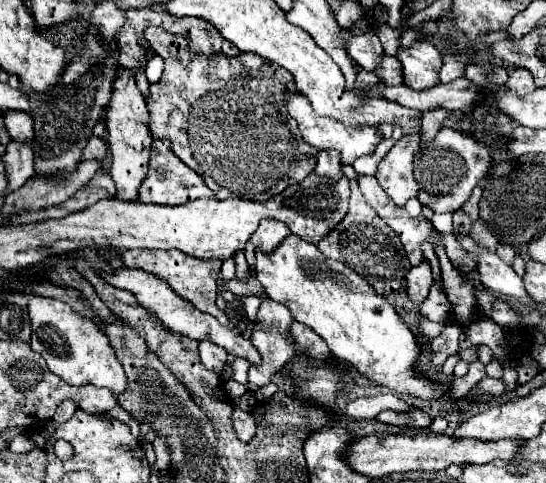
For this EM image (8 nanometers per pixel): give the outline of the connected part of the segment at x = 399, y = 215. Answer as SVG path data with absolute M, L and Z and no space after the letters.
M360 176L358 186L360 186L362 194L366 196L366 202L400 236L406 256L410 260L410 266L418 266L424 260L422 244L430 242L430 236L434 232L432 222L424 216L412 218L404 208L396 206L388 198L388 194L384 194L384 190L380 188L380 184L374 176Z

